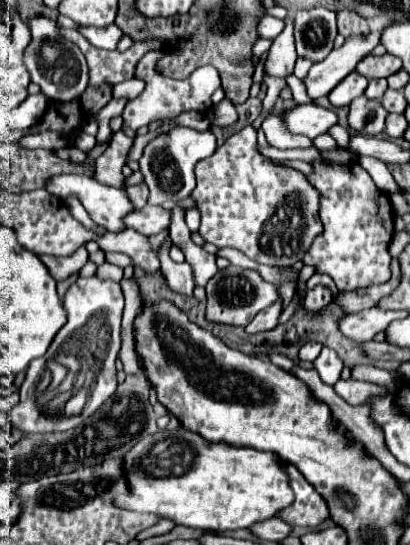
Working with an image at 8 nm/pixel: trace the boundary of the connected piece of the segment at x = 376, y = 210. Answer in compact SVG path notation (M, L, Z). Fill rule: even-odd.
M317 160L311 166L313 172L307 174L307 180L313 182L313 188L321 196L319 218L323 232L313 240L301 262L313 266L315 272L329 274L341 292L385 284L391 276L389 244L393 238L393 206L389 194L379 190L367 170L357 162L351 166Z

